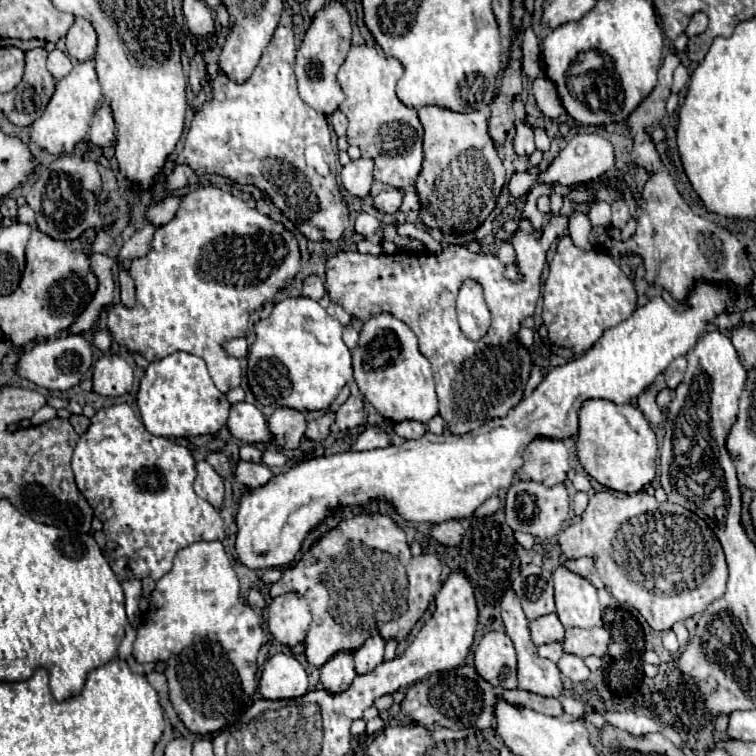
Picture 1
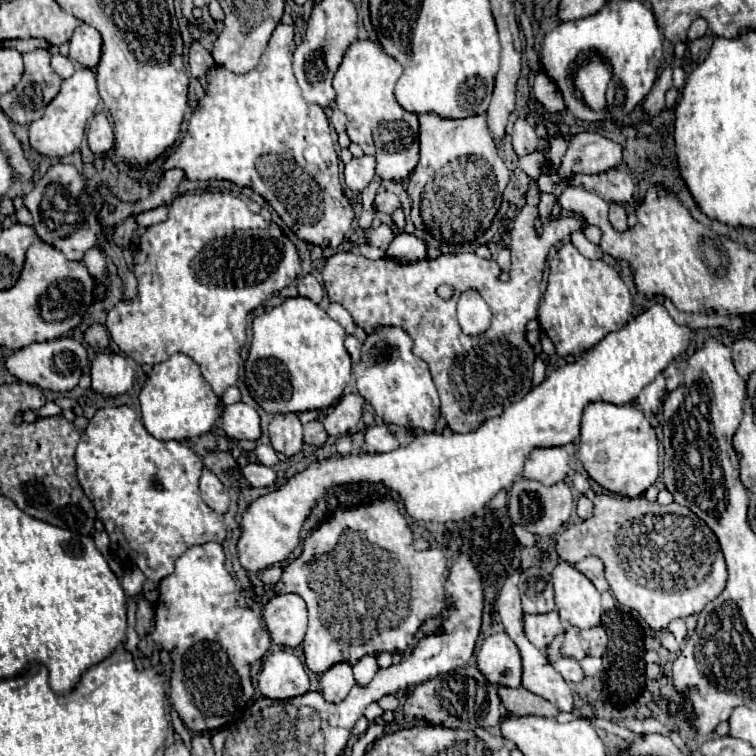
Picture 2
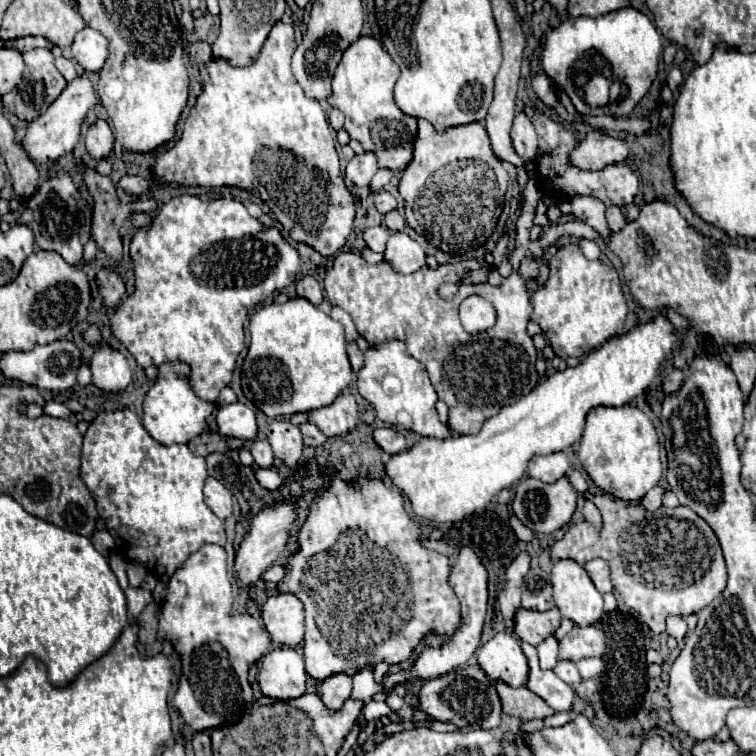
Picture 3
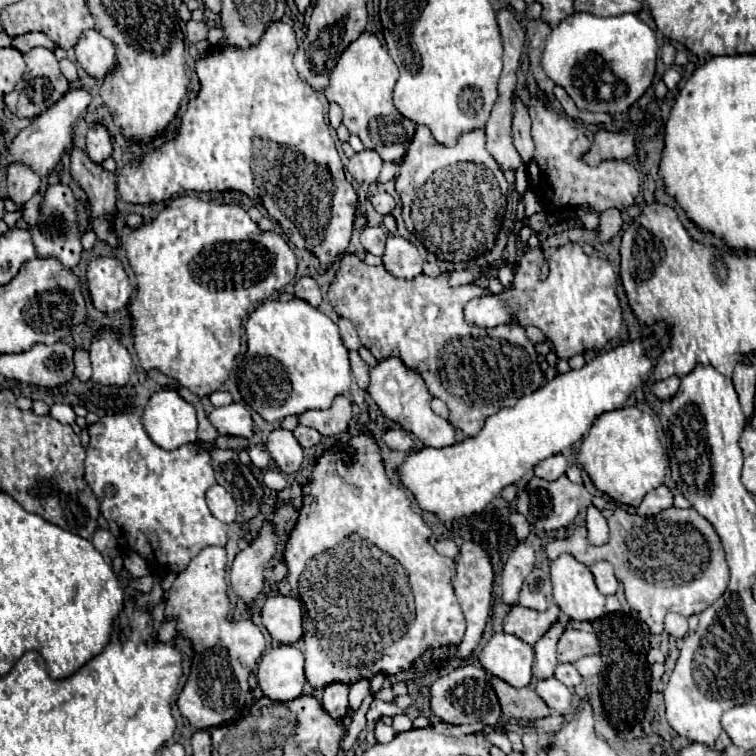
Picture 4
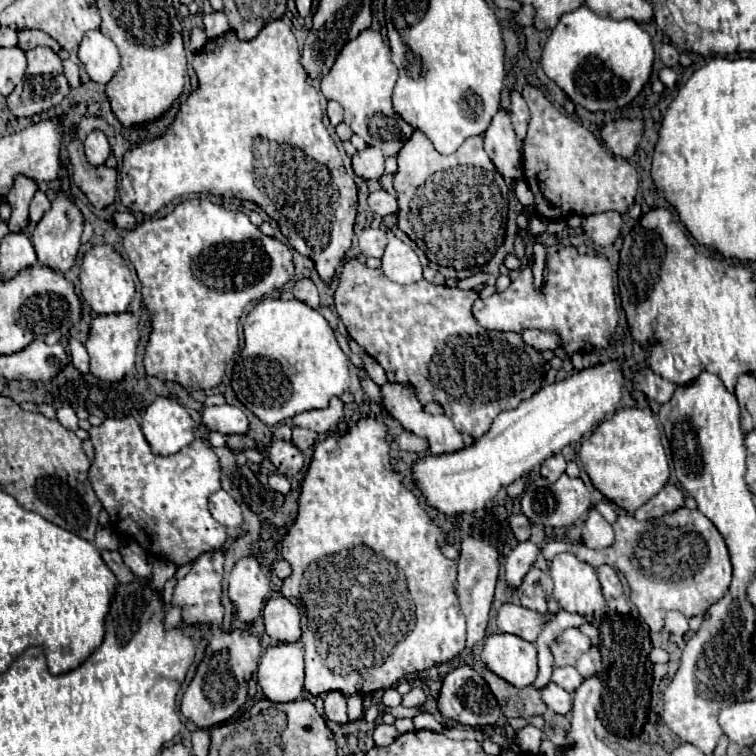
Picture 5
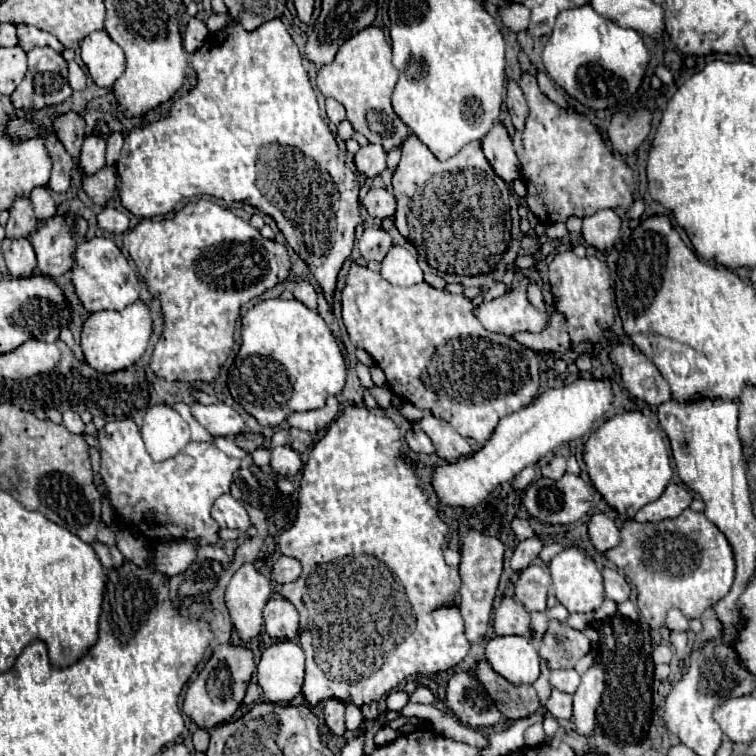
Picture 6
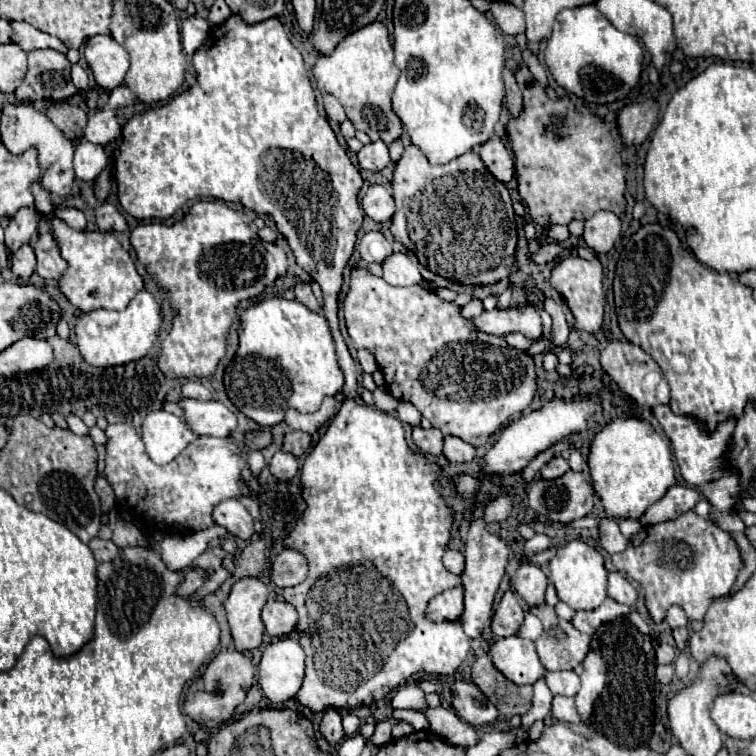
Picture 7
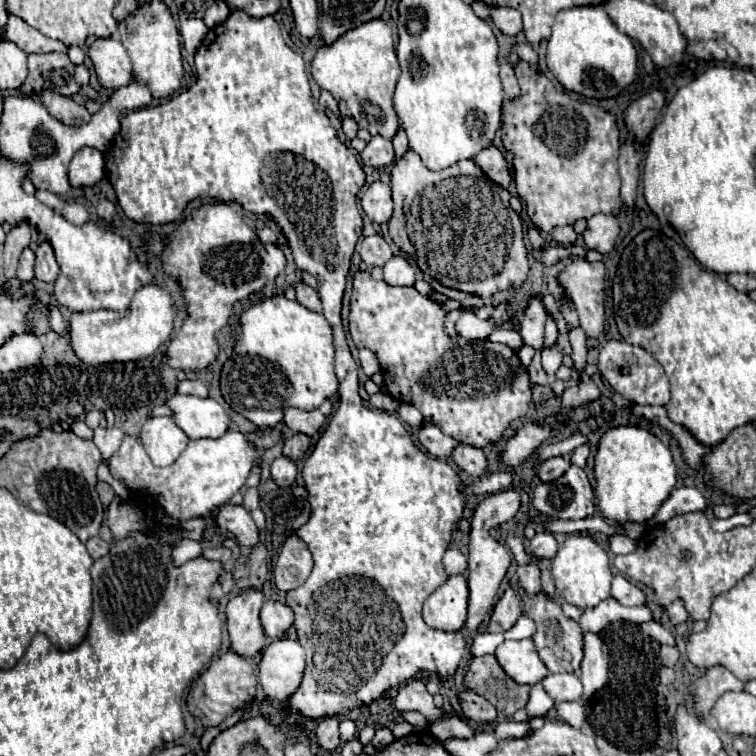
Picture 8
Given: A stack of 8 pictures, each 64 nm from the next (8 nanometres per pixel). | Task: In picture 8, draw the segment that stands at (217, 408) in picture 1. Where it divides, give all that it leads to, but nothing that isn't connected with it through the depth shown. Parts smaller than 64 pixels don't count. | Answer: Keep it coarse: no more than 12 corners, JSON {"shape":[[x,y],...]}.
{"shape":[[150,416],[140,442],[168,466],[190,438],[172,416]]}

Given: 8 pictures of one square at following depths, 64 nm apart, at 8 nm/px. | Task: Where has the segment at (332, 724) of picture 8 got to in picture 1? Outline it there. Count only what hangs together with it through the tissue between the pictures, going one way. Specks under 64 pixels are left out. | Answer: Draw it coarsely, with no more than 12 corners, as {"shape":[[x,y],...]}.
{"shape":[[350,650],[336,652],[322,668],[320,682],[328,692],[352,684]]}

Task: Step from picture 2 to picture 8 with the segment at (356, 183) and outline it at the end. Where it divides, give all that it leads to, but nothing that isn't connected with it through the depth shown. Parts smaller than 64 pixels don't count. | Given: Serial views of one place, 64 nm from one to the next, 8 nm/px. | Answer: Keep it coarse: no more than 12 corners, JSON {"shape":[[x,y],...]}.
{"shape":[[374,136],[362,150],[362,162],[374,168],[394,162],[390,140]]}

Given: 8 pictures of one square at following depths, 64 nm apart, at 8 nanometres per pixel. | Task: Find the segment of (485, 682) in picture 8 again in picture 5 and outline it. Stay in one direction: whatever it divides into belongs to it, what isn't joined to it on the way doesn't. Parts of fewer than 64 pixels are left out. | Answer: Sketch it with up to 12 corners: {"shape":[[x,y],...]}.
{"shape":[[484,670],[506,718],[548,712],[534,686],[516,688]]}

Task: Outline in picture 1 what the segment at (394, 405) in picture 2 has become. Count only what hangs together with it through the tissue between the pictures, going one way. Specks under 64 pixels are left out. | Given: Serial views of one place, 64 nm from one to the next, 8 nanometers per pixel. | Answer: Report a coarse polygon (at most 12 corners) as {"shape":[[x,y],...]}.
{"shape":[[390,312],[352,350],[354,380],[390,420],[438,414],[432,366]]}

